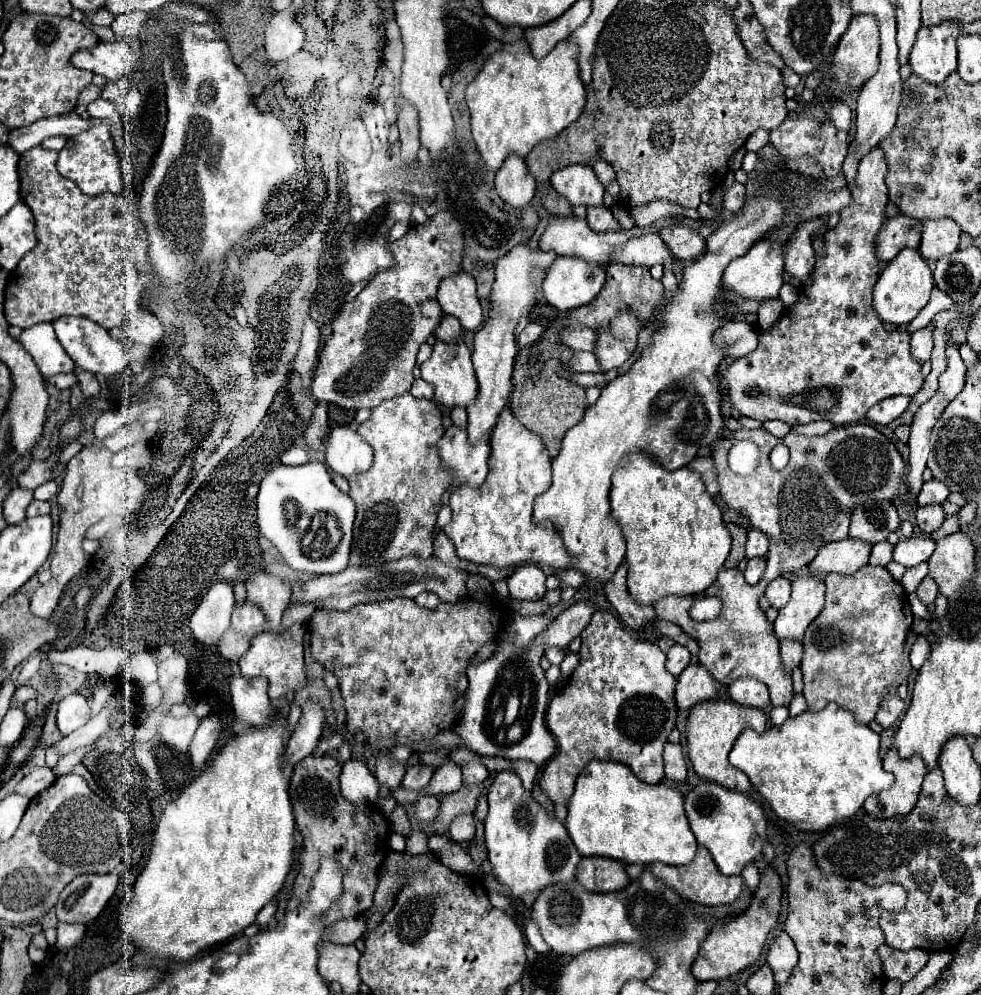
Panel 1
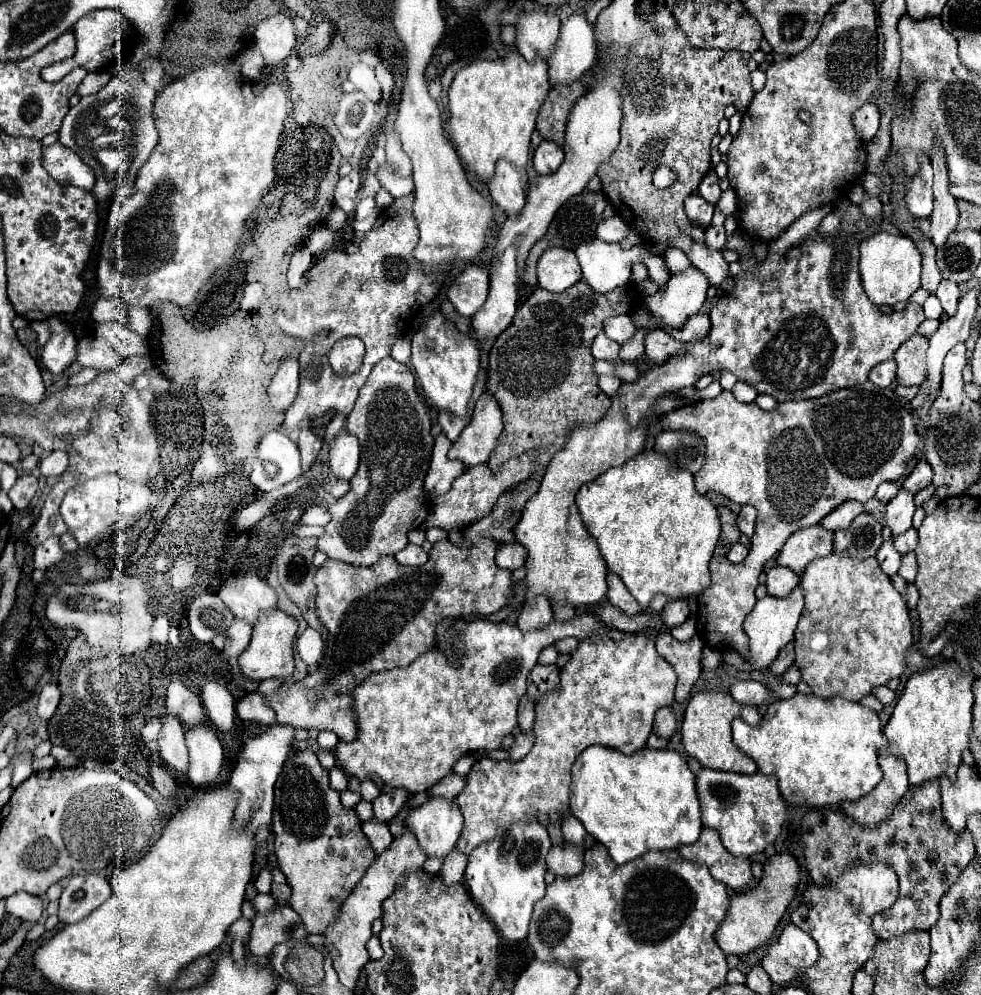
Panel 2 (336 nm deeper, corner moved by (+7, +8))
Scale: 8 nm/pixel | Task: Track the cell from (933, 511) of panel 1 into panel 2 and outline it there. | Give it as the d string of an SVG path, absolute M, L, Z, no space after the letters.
M899 490L899 494L887 504L885 512L885 520L893 536L901 536L911 528L913 514L915 514L915 496L907 490Z

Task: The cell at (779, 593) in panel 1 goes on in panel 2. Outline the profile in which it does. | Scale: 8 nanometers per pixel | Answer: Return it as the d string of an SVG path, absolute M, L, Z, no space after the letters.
M773 566L767 570L765 586L771 596L787 596L797 584L799 584L799 576L793 570L781 566Z

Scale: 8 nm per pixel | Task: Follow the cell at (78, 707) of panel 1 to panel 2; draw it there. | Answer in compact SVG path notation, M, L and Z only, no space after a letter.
M57 684L43 686L43 690L39 694L39 704L37 704L39 718L41 720L49 720L55 714L59 702L61 702L61 690L59 690L59 686Z

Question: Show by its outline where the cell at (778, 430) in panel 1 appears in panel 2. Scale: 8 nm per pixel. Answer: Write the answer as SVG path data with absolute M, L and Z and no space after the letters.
M737 382L737 384L735 384L735 388L733 388L733 396L735 396L739 402L751 404L751 402L755 402L757 392L755 392L755 390L751 390L745 382Z

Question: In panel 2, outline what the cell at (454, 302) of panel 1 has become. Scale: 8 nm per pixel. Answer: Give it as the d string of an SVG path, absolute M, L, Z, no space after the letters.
M469 264L447 288L447 298L461 316L471 318L489 296L489 272Z

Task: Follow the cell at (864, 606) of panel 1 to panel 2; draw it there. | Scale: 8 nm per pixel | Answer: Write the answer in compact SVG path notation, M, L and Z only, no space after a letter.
M833 552L833 556L811 562L803 572L799 586L805 594L805 608L795 630L795 664L801 670L801 680L811 686L815 696L843 696L859 702L863 696L873 694L877 686L887 686L891 678L899 678L905 672L905 652L913 644L911 620L901 594L875 558L859 560Z

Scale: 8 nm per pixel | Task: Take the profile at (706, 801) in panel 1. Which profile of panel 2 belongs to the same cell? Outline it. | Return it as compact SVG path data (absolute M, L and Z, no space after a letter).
M703 768L697 774L697 794L703 826L717 830L723 846L735 856L759 854L781 834L787 806L779 794L775 776L765 776L761 772L745 776Z

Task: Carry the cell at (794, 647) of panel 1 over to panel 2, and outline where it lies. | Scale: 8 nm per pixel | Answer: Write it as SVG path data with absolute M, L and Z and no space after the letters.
M789 642L781 652L779 652L779 656L775 658L775 662L769 666L769 670L773 672L773 674L783 674L791 664L795 662L795 652L793 652L793 642Z

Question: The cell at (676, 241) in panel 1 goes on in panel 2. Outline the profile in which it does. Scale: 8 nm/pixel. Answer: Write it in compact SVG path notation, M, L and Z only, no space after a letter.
M689 196L685 200L685 214L691 222L695 222L701 228L707 228L711 224L711 216L713 216L713 206L709 202L705 202L701 196Z

